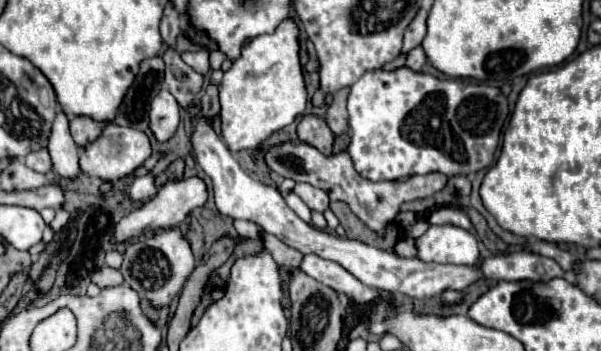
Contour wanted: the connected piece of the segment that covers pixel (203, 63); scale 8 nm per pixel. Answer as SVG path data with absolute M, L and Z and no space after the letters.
M197 50L197 52L185 52L181 56L195 72L207 74L209 72L209 52L207 50Z

